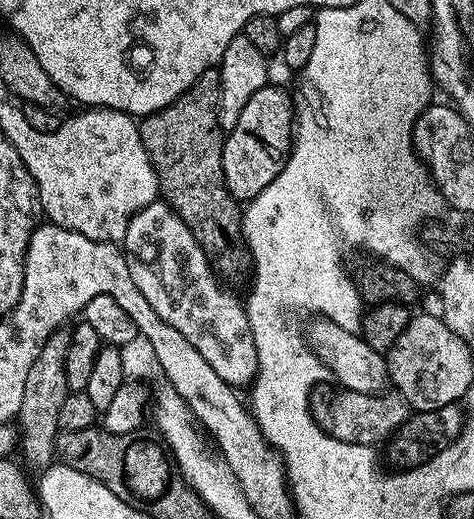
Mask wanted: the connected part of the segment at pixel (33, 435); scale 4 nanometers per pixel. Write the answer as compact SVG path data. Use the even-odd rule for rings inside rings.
M60 328L45 340L41 352L37 352L37 360L33 360L33 368L29 368L29 380L25 380L25 393L21 396L21 408L17 411L17 429L21 439L21 450L23 446L22 461L28 467L46 468L57 458L55 439L61 433L57 415L61 412L61 403L69 393L65 376L65 358L71 333L70 329Z

